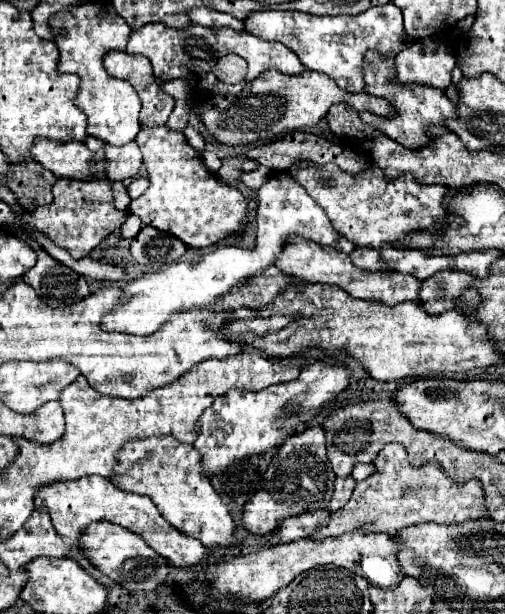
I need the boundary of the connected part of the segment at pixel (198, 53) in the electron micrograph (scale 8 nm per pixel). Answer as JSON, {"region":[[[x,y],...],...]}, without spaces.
{"region":[[[160,22],[146,24],[144,28],[132,30],[126,52],[146,56],[154,66],[154,76],[162,82],[180,78],[192,90],[200,88],[204,92],[214,92],[214,94],[238,92],[238,84],[226,86],[220,80],[214,80],[214,74],[212,74],[212,66],[216,64],[216,60],[226,54],[238,54],[240,58],[246,60],[246,64],[248,64],[246,80],[248,82],[270,68],[280,70],[284,74],[300,74],[306,70],[300,64],[298,56],[294,52],[290,52],[290,48],[286,48],[280,42],[268,42],[268,40],[256,38],[252,34],[236,32],[232,28],[204,28],[204,26],[196,26],[196,24],[190,24],[188,28],[168,28],[166,24],[160,24]]]}

